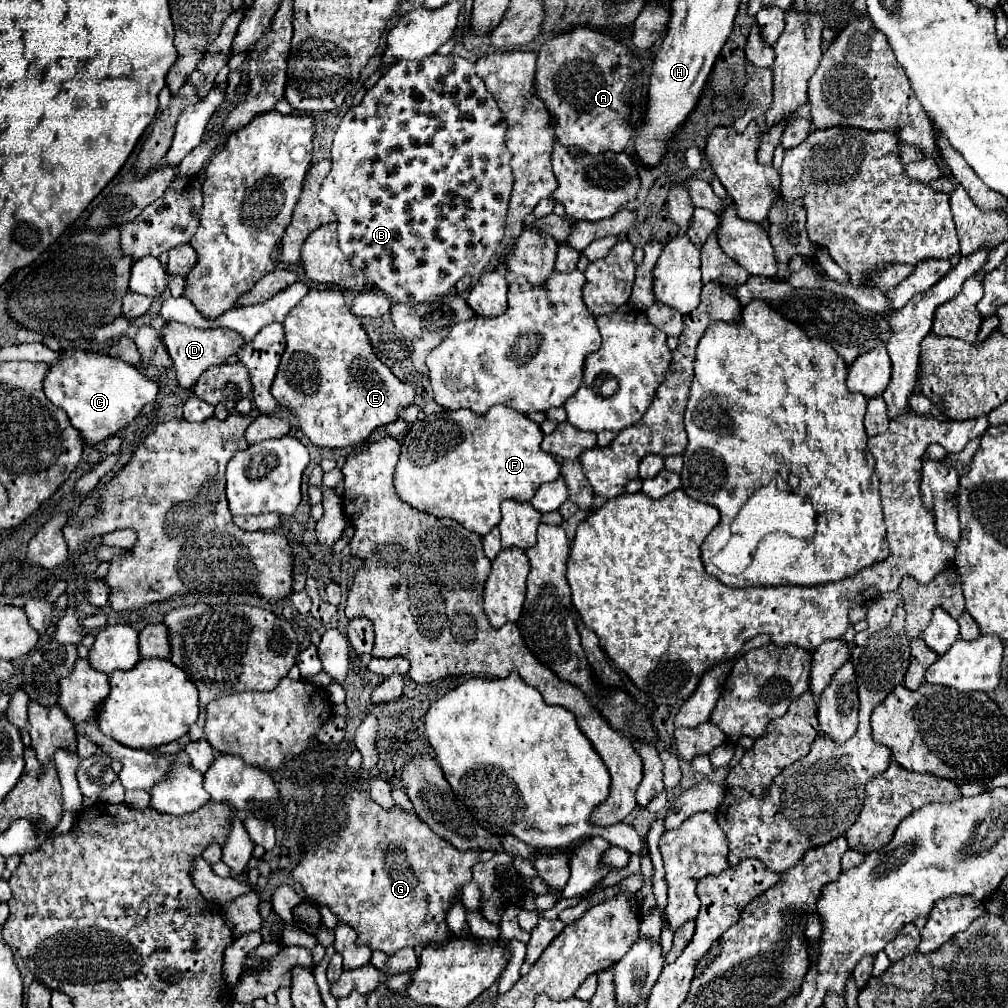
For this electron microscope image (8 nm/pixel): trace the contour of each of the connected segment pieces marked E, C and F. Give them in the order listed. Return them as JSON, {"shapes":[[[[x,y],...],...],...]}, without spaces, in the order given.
{"shapes":[[[[311,290],[285,318],[287,348],[281,358],[277,376],[271,384],[273,398],[287,406],[299,420],[301,432],[317,446],[347,448],[365,442],[367,436],[381,424],[397,422],[401,412],[413,404],[415,388],[401,382],[375,354],[371,342],[361,328],[361,318],[351,314],[339,290]]],[[[67,348],[61,350],[59,362],[45,374],[43,390],[57,408],[67,412],[73,428],[83,440],[83,446],[89,446],[115,436],[143,410],[145,404],[155,402],[159,384],[143,376],[135,366],[109,354]]],[[[493,406],[487,414],[479,416],[471,410],[441,410],[437,414],[417,420],[405,434],[401,444],[401,460],[395,472],[395,488],[403,502],[419,512],[435,518],[457,520],[467,530],[485,536],[499,524],[499,506],[503,500],[529,502],[541,484],[553,482],[561,476],[561,464],[541,450],[543,432],[539,424],[523,412],[507,406]]]]}

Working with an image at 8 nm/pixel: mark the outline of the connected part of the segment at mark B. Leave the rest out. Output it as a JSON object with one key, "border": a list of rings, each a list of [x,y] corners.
{"border":[[[435,54],[435,56],[429,56],[427,60],[419,60],[419,62],[393,64],[377,80],[377,84],[371,90],[367,90],[361,104],[349,108],[349,112],[343,116],[341,126],[335,132],[333,146],[331,146],[331,164],[333,166],[319,190],[319,200],[323,204],[327,204],[337,216],[337,240],[339,240],[339,248],[347,256],[347,260],[355,268],[363,270],[375,288],[379,288],[391,300],[403,302],[407,306],[415,306],[415,304],[433,300],[437,296],[443,296],[465,274],[471,274],[471,276],[483,274],[485,268],[497,256],[497,248],[499,248],[499,242],[501,242],[503,230],[505,230],[507,204],[509,204],[509,196],[513,190],[513,174],[511,174],[511,166],[509,166],[511,152],[503,144],[505,132],[507,132],[507,124],[505,124],[503,112],[499,112],[491,92],[487,92],[483,80],[475,74],[475,68],[471,62],[467,62],[459,56]]]}

